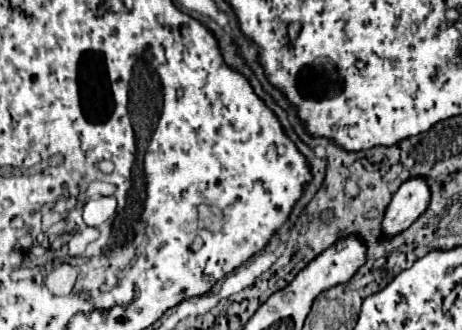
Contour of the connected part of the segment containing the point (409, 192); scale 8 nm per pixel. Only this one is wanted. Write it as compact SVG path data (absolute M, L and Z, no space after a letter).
M408 179L392 197L382 221L382 235L392 239L406 231L430 203L430 189L426 179Z

